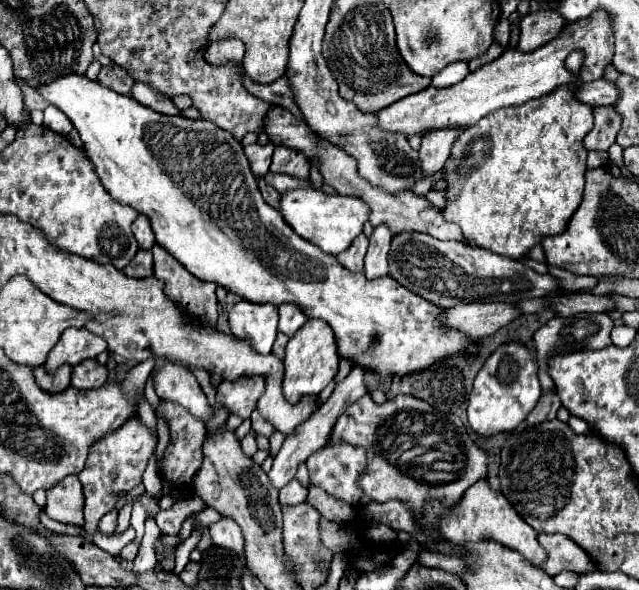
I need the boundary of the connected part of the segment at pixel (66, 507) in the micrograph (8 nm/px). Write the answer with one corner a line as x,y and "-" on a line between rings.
65,477
55,489
47,491
47,507
45,513
61,523
75,523
75,525
85,525
85,515
83,515
83,489
77,477

